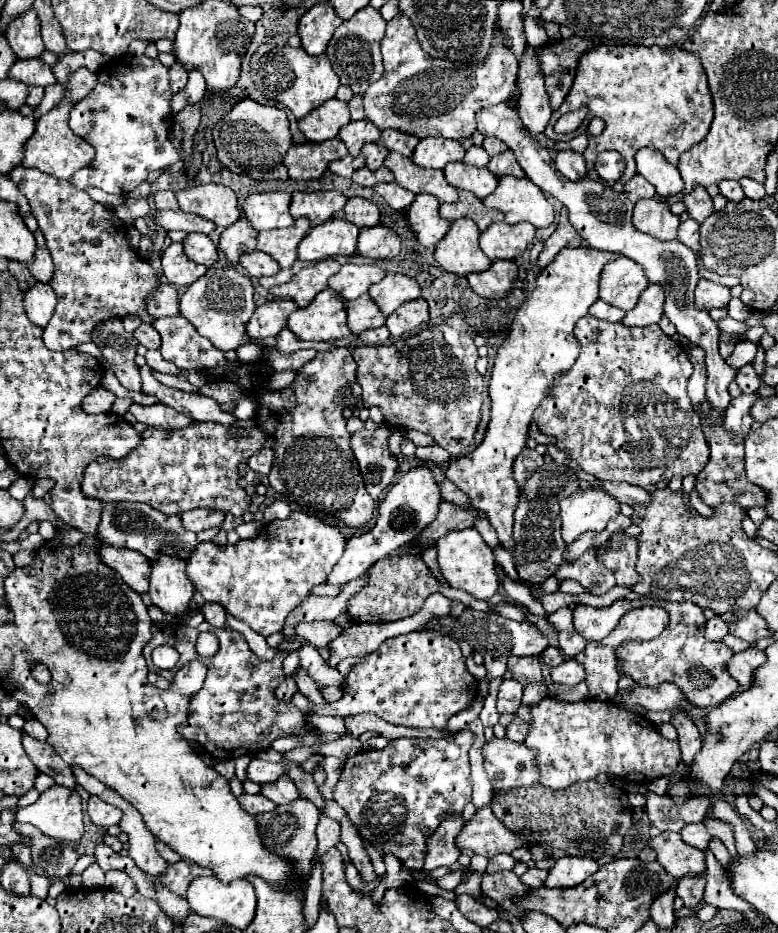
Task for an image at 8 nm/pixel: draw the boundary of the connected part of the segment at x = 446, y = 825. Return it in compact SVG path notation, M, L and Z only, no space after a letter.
M460 814L446 816L446 820L440 824L440 828L434 832L434 836L428 840L424 870L434 870L438 866L456 864L460 850L456 848L454 840L460 834L460 830L462 830L462 816Z

